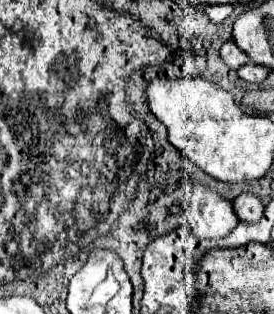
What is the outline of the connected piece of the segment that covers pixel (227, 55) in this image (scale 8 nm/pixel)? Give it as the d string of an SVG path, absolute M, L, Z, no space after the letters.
M226 42L226 44L220 48L220 56L222 56L222 60L224 60L232 70L238 70L242 64L248 64L248 62L250 62L250 58L248 58L242 50L238 50L238 46L236 46L234 42Z

